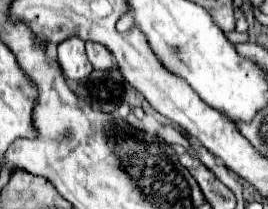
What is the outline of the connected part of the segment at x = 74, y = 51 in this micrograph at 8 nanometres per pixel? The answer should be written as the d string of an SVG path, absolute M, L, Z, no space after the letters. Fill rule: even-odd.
M76 35L68 37L58 45L58 61L64 75L72 81L82 81L92 71L92 65L88 63L86 51L84 51L84 41Z

